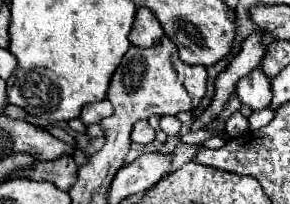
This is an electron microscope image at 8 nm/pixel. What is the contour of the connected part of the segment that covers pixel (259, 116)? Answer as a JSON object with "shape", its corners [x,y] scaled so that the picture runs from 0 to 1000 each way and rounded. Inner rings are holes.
{"shape":[[[907,529],[907,539],[886,539],[859,569],[859,637],[893,637],[907,618],[921,618],[934,588],[941,588],[941,539],[928,529]]]}

